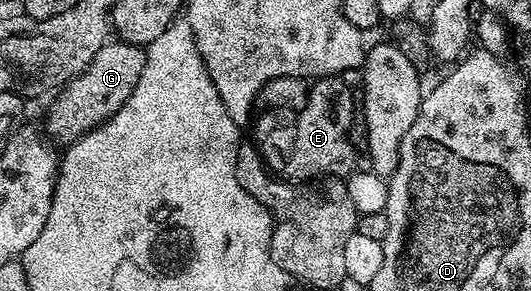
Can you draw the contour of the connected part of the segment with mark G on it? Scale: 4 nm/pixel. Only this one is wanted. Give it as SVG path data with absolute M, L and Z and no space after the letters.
M105 42L84 73L75 76L56 92L57 100L50 105L49 116L44 123L47 131L49 126L48 134L58 144L68 145L108 121L135 93L135 85L139 85L139 77L143 77L143 65L147 65L145 53L146 48L136 43Z

